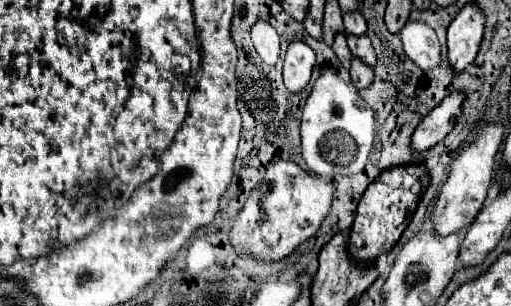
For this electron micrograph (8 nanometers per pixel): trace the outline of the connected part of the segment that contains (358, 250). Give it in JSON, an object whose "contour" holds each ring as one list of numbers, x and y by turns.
{"contour":[[410,164,410,166,396,166,392,170,382,172,364,192,358,214,352,224,348,250,358,262,372,262,380,254,394,248,406,226,410,224,416,206,424,194,424,188,428,188,428,174,424,172,422,164]]}

